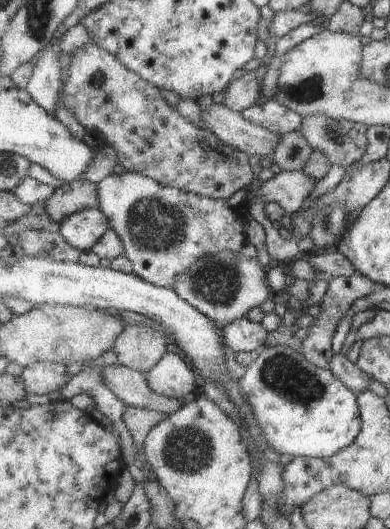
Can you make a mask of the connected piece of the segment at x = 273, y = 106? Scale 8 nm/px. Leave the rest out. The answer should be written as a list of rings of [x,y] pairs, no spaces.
[[[265,100],[262,105],[254,106],[243,112],[244,118],[252,124],[267,127],[278,135],[290,134],[302,126],[302,117],[294,110],[286,108],[276,100]]]

